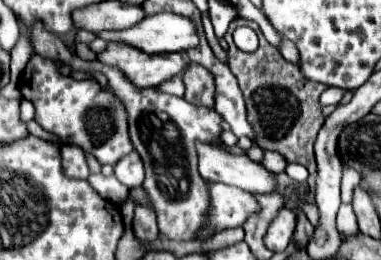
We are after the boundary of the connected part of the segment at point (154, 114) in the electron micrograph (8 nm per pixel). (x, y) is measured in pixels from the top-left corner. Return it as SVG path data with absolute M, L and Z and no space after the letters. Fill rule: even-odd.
M17 18L21 36L31 40L33 52L51 60L61 60L75 70L95 70L107 76L113 94L123 98L129 112L129 134L135 150L139 152L145 164L145 182L143 190L157 212L159 232L169 236L169 240L195 240L197 232L205 228L209 220L209 182L205 182L197 172L197 148L195 142L203 144L221 144L221 116L213 108L203 108L189 104L185 98L159 94L153 88L137 88L117 68L103 66L101 62L85 62L71 54L67 46L59 40L57 34L47 32L41 22L35 22L31 28L25 28Z

